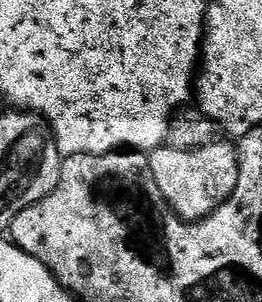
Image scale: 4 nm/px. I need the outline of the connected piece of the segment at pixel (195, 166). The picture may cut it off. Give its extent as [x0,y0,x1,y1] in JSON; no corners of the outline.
[149,142,239,222]

